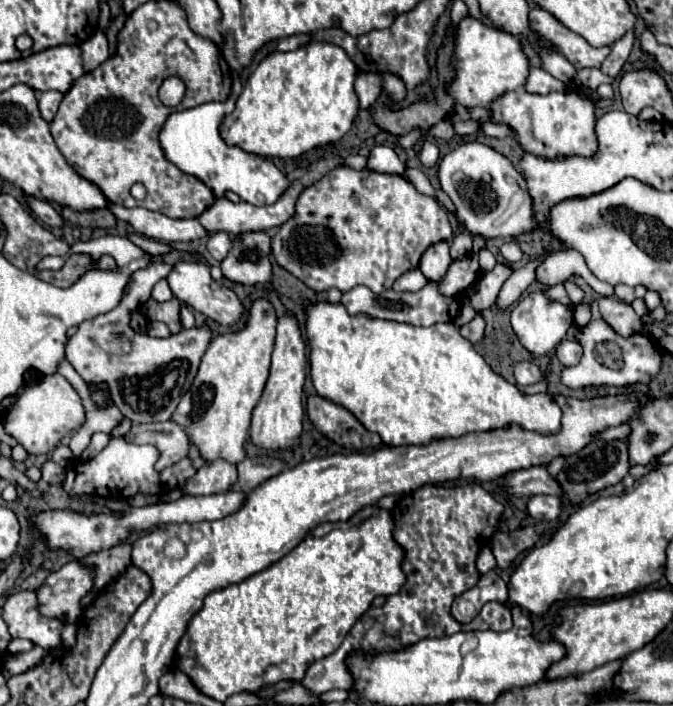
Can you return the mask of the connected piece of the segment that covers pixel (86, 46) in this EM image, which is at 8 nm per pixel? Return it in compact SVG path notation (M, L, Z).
M101 29L93 37L89 37L85 43L81 43L81 57L83 57L85 73L93 71L103 61L107 61L107 37Z

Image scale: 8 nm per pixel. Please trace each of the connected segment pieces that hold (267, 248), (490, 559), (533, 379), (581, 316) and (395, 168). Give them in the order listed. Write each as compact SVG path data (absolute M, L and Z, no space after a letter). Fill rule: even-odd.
M249 231L233 239L233 247L221 271L227 279L243 285L265 285L273 277L271 237L267 231Z
M485 545L485 547L479 551L479 557L477 557L477 569L479 569L481 573L487 573L487 571L491 571L493 567L495 567L495 557L493 557L491 549Z
M519 361L515 365L515 381L517 381L517 385L525 387L525 385L531 385L531 383L537 383L541 377L543 377L543 373L531 361Z
M581 303L581 305L575 309L575 323L577 323L579 327L585 327L589 321L591 321L589 305L587 305L587 303Z
M375 147L369 155L369 163L367 167L371 171L383 171L383 173L397 173L397 175L403 175L405 171L405 165L399 161L397 153L389 147Z

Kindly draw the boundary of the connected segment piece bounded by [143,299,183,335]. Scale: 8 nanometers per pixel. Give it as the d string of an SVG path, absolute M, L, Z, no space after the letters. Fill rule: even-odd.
M149 299L145 305L143 305L143 313L147 315L149 321L161 321L169 327L169 331L173 335L177 335L183 327L181 327L181 321L179 321L179 301L173 299L173 301L167 301L167 303L157 303L153 299Z

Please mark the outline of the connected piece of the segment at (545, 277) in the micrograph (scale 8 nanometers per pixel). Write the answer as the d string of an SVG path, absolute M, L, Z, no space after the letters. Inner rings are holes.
M565 247L557 253L553 253L551 257L547 257L541 267L537 269L537 279L547 283L547 285L557 285L557 283L563 283L565 279L573 277L573 275L579 275L585 279L585 283L589 283L601 297L615 297L615 289L613 285L605 283L605 281L599 281L585 265L585 259L579 251L571 249L571 247Z

